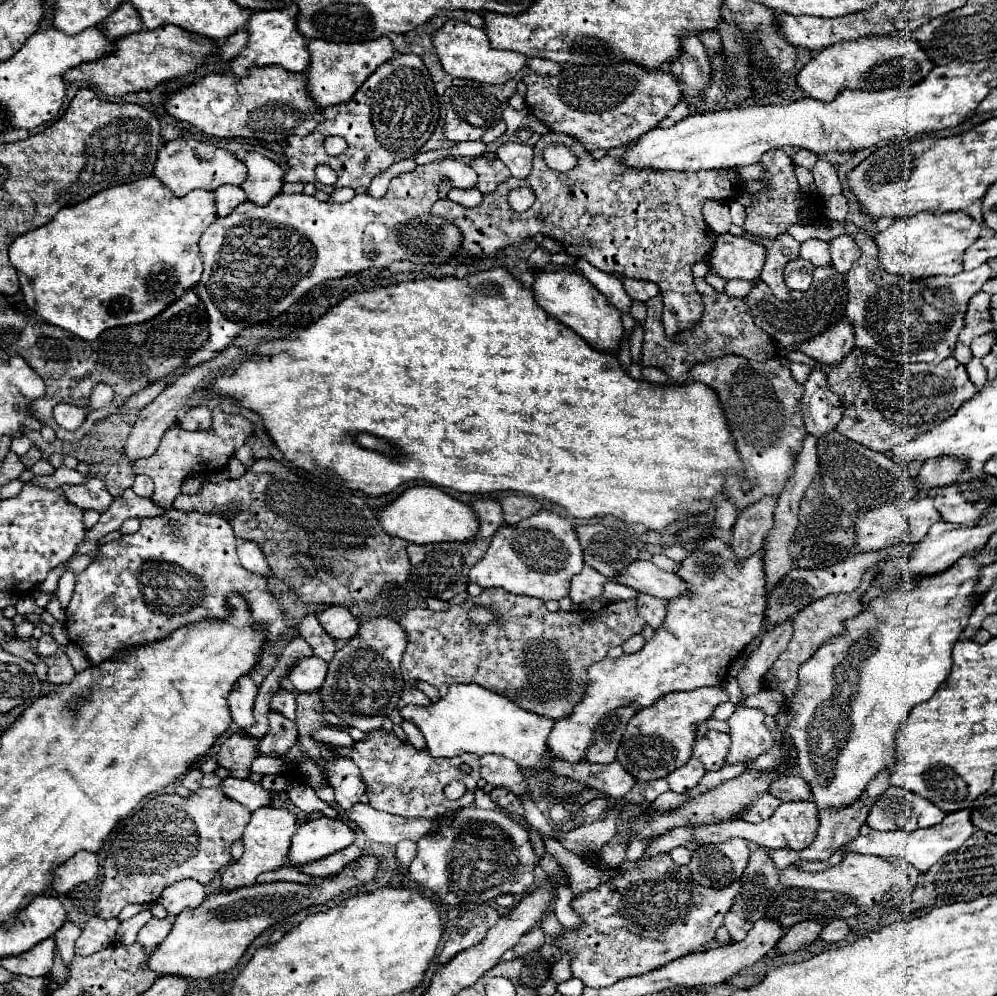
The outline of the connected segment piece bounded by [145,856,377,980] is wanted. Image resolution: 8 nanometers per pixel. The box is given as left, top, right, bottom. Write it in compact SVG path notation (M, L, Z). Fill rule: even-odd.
M361 856L359 860L351 862L345 866L343 872L335 874L333 880L327 880L319 886L305 886L305 884L295 884L295 882L269 882L269 884L255 884L249 888L237 888L237 890L221 890L221 892L213 892L209 894L201 906L197 908L185 908L185 912L181 912L169 932L169 936L157 946L157 950L149 956L145 968L157 972L159 976L181 976L185 980L201 980L201 978L211 978L219 972L227 972L231 970L239 958L245 954L247 946L269 926L273 926L275 922L307 908L307 906L315 906L315 904L325 904L331 898L339 896L341 892L367 884L369 880L373 880L377 872L377 858L375 856Z

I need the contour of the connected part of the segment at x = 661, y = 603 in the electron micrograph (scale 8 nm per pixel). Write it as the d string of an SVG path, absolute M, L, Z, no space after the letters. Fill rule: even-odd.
M639 594L637 596L637 612L645 618L645 622L651 628L659 628L665 618L665 600L649 596L649 594Z

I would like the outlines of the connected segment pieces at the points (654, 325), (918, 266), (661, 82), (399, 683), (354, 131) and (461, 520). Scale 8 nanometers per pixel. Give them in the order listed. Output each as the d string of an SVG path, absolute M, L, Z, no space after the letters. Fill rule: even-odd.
M695 278L695 288L703 296L703 316L701 324L695 324L693 328L687 328L685 332L679 332L677 336L667 336L663 330L663 300L661 294L653 296L647 304L647 318L645 318L645 340L643 340L643 354L641 362L643 366L657 366L663 368L671 380L685 382L687 374L693 364L721 358L727 354L737 354L747 360L767 360L777 354L775 340L759 330L753 322L753 316L749 312L749 306L741 298L731 298L725 292L715 292L705 278Z
M921 212L917 216L905 218L905 220L895 220L893 226L889 226L883 232L875 234L875 244L879 248L879 264L885 268L889 274L899 274L899 276L915 276L915 278L925 278L925 276L955 276L959 274L961 268L961 256L965 248L969 248L981 234L981 224L971 220L963 212L943 212L941 216L933 216L933 212Z
M617 62L617 64L607 64L607 66L569 66L569 68L563 68L557 76L525 74L525 76L523 76L523 82L525 82L525 86L527 86L524 97L525 100L527 100L527 107L530 106L528 107L530 113L537 117L538 115L535 114L535 112L532 112L534 110L533 108L537 106L537 108L539 108L539 120L541 120L543 124L547 124L551 132L569 134L569 136L579 138L579 142L585 146L587 152L593 152L593 150L609 150L609 148L617 148L617 146L629 144L629 142L635 140L637 136L641 136L641 134L645 134L647 130L655 128L663 118L667 118L669 110L681 100L681 86L679 86L677 78L675 78L669 70L661 70L661 68L657 68L657 70L647 70L647 68L643 68L641 64L635 64L635 62Z
M373 618L361 624L357 634L345 646L341 646L335 658L329 662L327 680L317 690L323 708L339 716L347 726L359 728L363 732L381 728L383 720L391 712L391 706L397 706L405 686L399 668L405 646L407 636L395 620Z
M395 54L365 80L365 84L349 102L321 108L321 112L325 120L313 130L313 134L303 138L287 138L285 158L289 168L285 174L285 182L315 184L315 166L327 164L337 174L337 182L333 186L317 184L317 190L323 190L327 194L341 186L367 188L375 174L381 174L391 164L417 154L419 148L433 134L439 120L433 80L417 54ZM327 136L343 136L347 140L347 150L339 156L329 156L323 148L323 140Z
M411 486L393 502L383 506L377 512L379 526L389 536L403 538L413 544L435 544L435 542L451 542L451 540L469 540L477 532L477 518L473 510L445 494L435 486Z

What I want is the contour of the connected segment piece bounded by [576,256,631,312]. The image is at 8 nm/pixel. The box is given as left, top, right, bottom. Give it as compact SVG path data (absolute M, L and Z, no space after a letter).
M581 256L577 258L576 264L577 268L579 268L579 272L581 272L619 312L629 310L631 298L629 298L627 292L623 290L623 284L621 284L621 280L619 280L617 276L593 268L593 266L591 266L585 258L581 258Z

